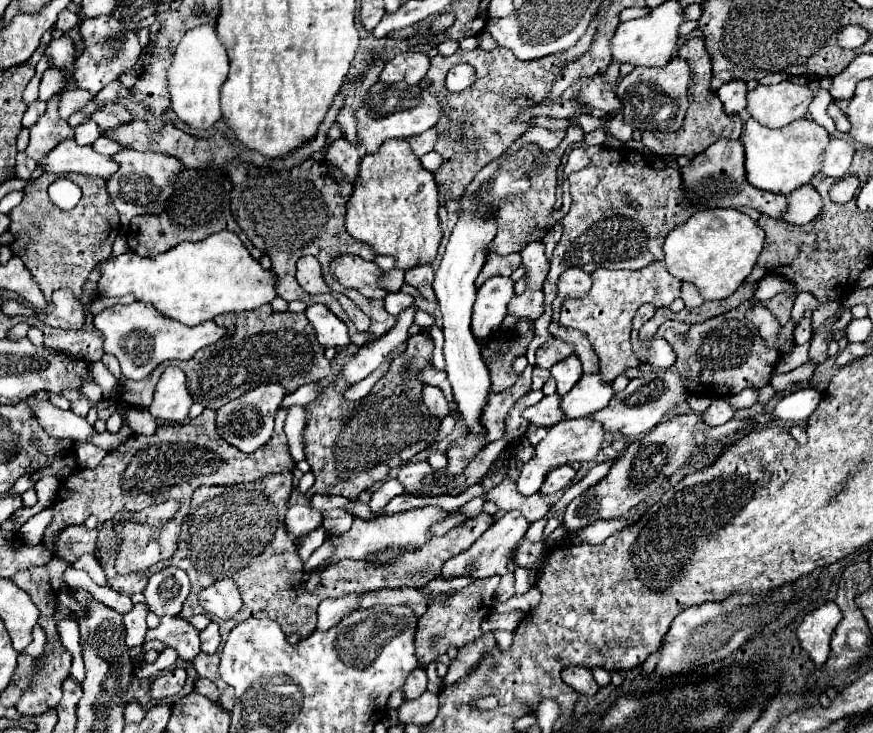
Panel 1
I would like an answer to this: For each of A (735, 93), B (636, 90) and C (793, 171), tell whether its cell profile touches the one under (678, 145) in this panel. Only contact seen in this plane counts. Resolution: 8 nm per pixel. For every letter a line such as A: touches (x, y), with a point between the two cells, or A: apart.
A: touches (722, 106)
B: touches (687, 100)
C: touches (742, 132)

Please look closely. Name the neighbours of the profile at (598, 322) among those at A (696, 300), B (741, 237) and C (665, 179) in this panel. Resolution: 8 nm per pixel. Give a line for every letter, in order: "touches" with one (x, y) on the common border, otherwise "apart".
A: touches (680, 289)
B: touches (670, 272)
C: touches (626, 269)

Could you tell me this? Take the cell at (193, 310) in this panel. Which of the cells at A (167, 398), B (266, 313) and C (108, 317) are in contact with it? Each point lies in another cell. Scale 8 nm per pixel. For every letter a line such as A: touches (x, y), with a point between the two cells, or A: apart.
A: apart
B: touches (241, 310)
C: touches (172, 318)

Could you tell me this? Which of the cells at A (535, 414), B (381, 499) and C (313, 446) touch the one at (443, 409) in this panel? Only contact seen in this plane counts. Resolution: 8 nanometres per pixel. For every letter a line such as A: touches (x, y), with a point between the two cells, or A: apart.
A: apart
B: apart
C: touches (434, 414)

